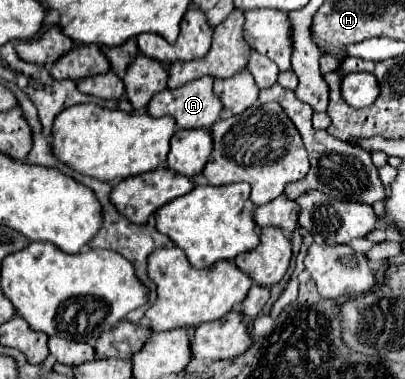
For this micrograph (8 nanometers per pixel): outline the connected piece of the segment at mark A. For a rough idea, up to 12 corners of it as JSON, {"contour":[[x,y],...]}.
{"contour":[[212,77],[164,89],[148,103],[182,129],[212,127],[222,111]]}

